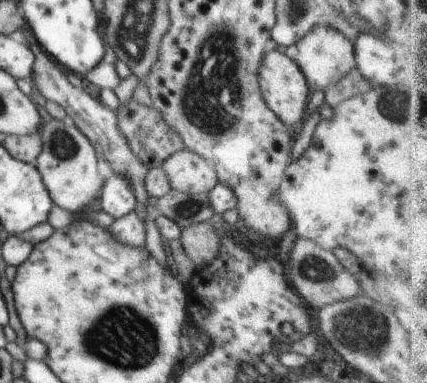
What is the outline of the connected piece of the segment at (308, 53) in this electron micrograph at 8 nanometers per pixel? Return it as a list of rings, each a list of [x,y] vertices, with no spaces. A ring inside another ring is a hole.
[[[316,25],[295,44],[298,47],[295,63],[306,77],[311,92],[338,82],[351,68],[356,67],[354,44],[333,26]]]

